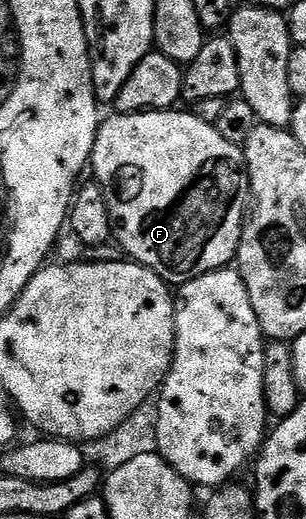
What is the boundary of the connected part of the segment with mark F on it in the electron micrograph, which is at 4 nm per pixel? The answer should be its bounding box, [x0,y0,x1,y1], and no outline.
[91,109,250,285]

